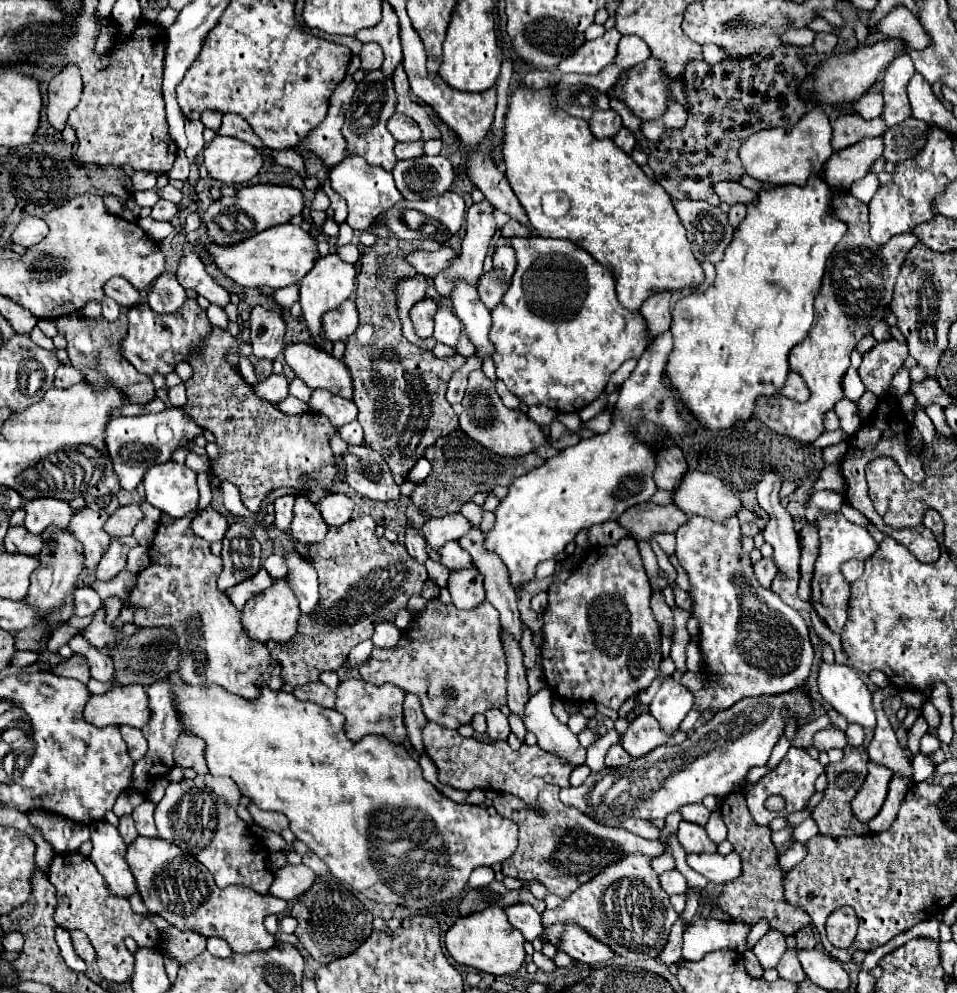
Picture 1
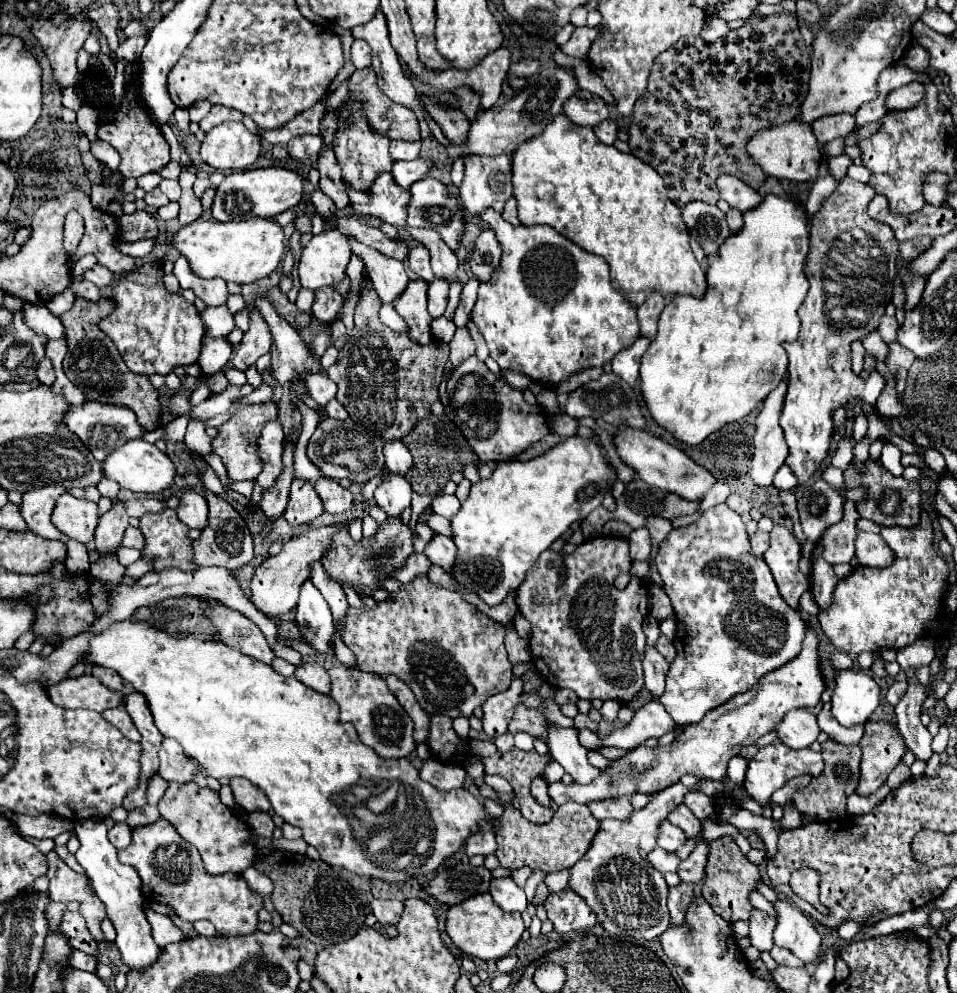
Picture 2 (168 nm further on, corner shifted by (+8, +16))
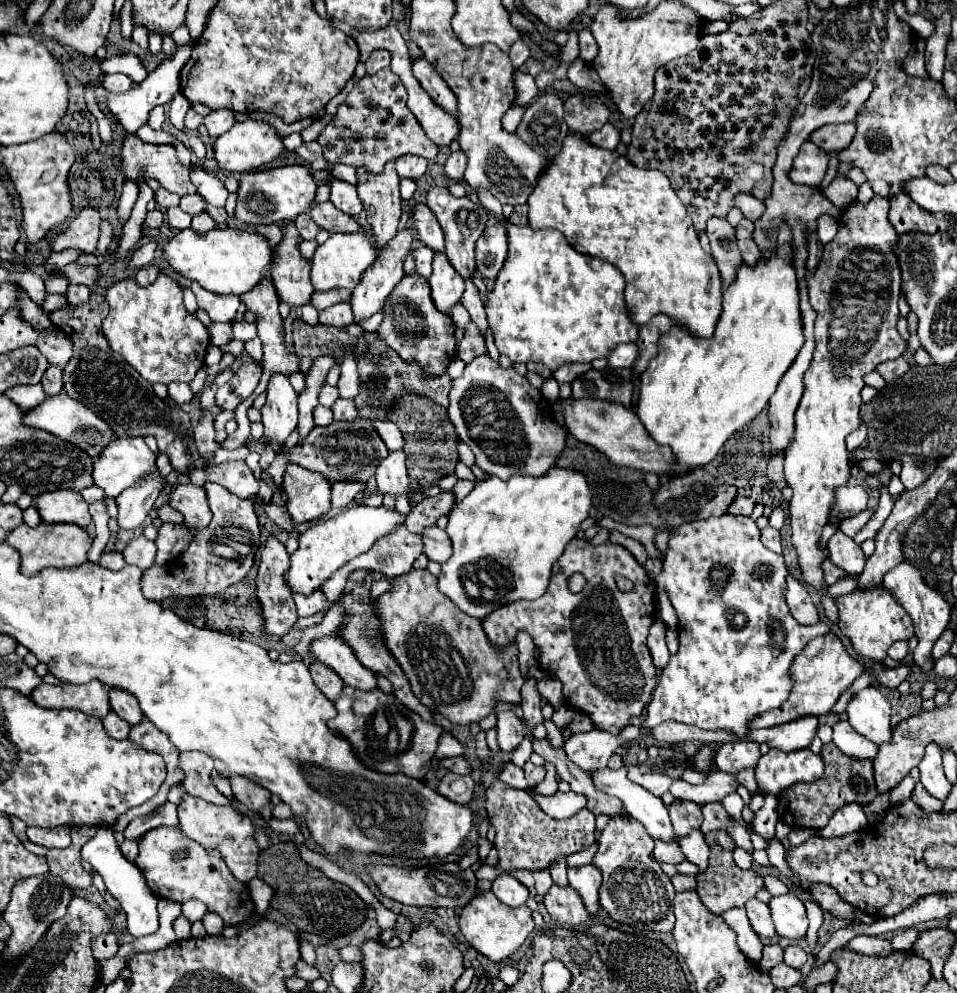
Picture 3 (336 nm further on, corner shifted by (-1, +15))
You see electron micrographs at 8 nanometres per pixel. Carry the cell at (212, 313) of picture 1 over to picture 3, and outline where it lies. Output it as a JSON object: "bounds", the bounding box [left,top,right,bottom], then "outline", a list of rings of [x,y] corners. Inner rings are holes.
{"bounds":[233,321,257,341],"outline":[[[235,321],[233,323],[233,335],[237,341],[249,341],[253,337],[257,337],[257,327],[255,323],[247,323],[247,321]]]}

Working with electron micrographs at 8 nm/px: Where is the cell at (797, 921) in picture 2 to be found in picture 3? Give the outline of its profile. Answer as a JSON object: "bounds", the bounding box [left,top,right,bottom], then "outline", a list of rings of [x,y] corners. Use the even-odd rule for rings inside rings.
{"bounds":[767,893,807,939],"outline":[[[795,893],[771,897],[767,903],[771,909],[771,917],[775,921],[775,931],[789,939],[805,937],[807,933],[807,915],[803,901]]]}

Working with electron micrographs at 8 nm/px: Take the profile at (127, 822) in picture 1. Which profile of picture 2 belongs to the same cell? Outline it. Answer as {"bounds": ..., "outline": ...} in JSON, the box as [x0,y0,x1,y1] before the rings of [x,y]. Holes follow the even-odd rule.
{"bounds":[108,822,132,850],"outline":[[[116,822],[116,824],[108,830],[108,838],[110,838],[110,842],[112,842],[118,850],[130,844],[130,834],[132,834],[132,828],[128,828],[126,822]]]}

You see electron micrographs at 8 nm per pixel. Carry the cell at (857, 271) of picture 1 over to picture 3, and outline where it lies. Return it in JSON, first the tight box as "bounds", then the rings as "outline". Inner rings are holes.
{"bounds":[785,195,907,595],"outline":[[[874,195],[873,199],[863,205],[853,201],[849,207],[843,209],[839,219],[839,233],[837,237],[825,245],[823,259],[815,273],[807,271],[807,285],[809,285],[809,301],[817,311],[815,321],[815,351],[811,365],[805,373],[805,393],[797,407],[795,415],[795,433],[793,443],[785,449],[785,481],[793,489],[793,497],[789,501],[789,517],[791,517],[791,543],[797,551],[797,563],[801,567],[803,581],[817,589],[821,595],[825,585],[821,563],[825,561],[823,547],[819,545],[821,529],[827,525],[833,505],[835,505],[835,489],[845,485],[851,477],[849,467],[849,451],[845,447],[845,437],[859,427],[859,405],[861,405],[861,389],[863,377],[873,371],[879,363],[897,359],[905,353],[907,345],[897,333],[899,321],[899,287],[901,287],[901,271],[897,265],[897,257],[893,253],[893,245],[897,243],[897,231],[889,223],[888,198]]]}

